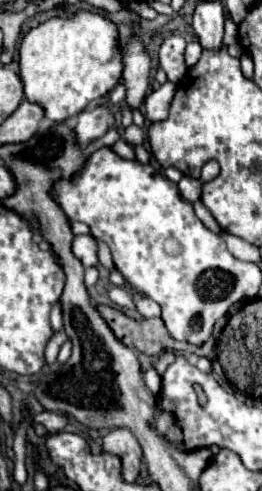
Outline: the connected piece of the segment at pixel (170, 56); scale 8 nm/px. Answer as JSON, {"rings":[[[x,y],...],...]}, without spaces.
{"rings":[[[166,37],[160,47],[160,67],[166,71],[168,81],[178,83],[182,75],[188,71],[184,63],[184,47],[186,41],[182,37]]]}

